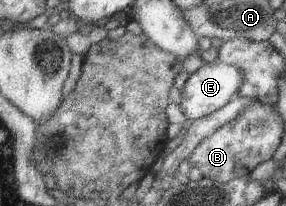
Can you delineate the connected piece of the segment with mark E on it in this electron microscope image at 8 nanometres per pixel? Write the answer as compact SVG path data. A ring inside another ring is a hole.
M205 63L180 89L178 107L188 123L223 107L236 96L242 75L236 67L220 63Z

